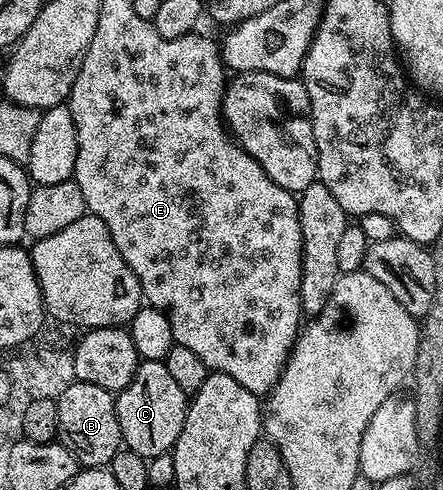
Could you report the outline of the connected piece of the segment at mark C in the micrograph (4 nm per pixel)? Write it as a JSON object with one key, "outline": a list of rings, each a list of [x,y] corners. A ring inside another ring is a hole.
{"outline":[[[141,361],[134,372],[134,380],[115,395],[118,428],[123,445],[150,459],[169,453],[182,432],[182,424],[188,415],[189,395],[166,372],[163,362]]]}

